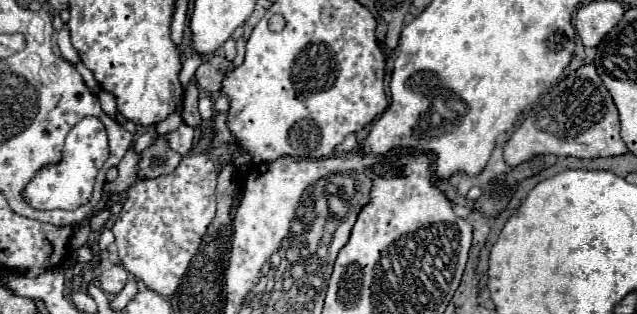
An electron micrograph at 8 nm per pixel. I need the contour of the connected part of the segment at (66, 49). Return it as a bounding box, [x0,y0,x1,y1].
[57,27,79,63]

